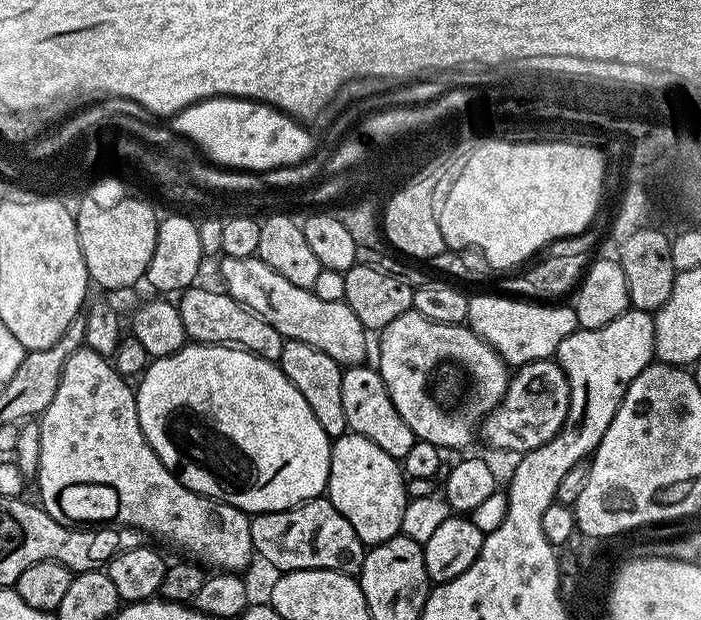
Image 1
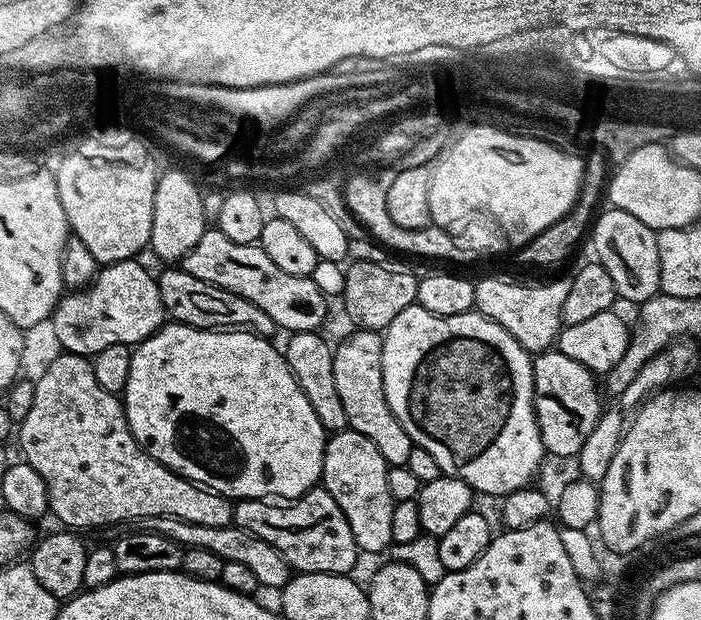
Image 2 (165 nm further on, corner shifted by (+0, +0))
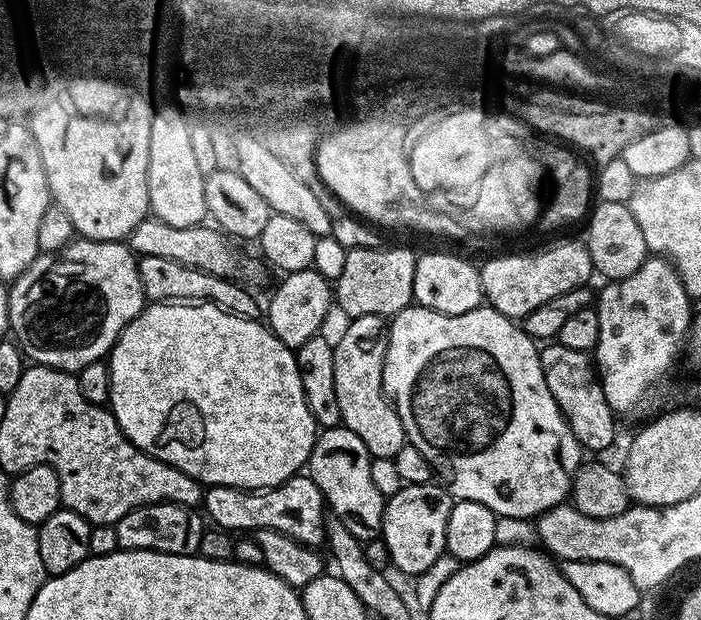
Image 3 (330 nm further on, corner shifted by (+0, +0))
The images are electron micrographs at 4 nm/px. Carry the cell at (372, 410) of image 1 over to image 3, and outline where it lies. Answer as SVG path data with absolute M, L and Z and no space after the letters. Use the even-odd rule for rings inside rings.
M366 314L357 320L349 319L344 333L334 340L334 390L338 397L340 422L343 427L354 430L370 455L378 459L395 460L398 450L406 443L402 418L398 418L395 406L388 399L384 390L384 363L388 349L389 321L382 316Z

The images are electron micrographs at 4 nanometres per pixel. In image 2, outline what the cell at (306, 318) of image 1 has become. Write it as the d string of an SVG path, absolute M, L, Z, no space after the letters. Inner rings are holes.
M215 226L209 227L202 238L198 238L198 246L184 256L182 266L186 274L194 274L194 278L202 278L202 282L230 290L246 298L246 302L254 302L254 306L259 306L274 318L277 329L284 331L285 328L288 334L317 331L328 312L329 301L322 290L314 286L311 276L285 274L270 262L266 250L262 250L259 243L230 242L230 238Z

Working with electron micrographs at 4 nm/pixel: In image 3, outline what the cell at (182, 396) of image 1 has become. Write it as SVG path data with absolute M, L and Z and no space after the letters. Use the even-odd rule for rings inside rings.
M152 302L149 303L122 330L116 340L116 345L106 357L109 372L109 398L112 416L118 426L128 437L128 441L138 446L146 454L190 474L199 480L201 485L225 484L231 488L246 488L259 490L273 488L286 483L291 476L297 475L307 465L312 447L316 444L318 425L310 414L310 406L306 406L306 394L302 390L302 378L298 370L296 353L287 348L259 319L247 320L245 316L235 316L213 304L182 304L179 302Z

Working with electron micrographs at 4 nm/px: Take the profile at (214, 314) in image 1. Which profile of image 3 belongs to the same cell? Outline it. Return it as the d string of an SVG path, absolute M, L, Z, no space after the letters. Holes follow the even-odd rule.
M139 257L140 277L145 297L152 302L179 302L182 304L213 304L235 316L245 316L247 320L257 319L262 312L262 304L247 292L243 283L228 280L225 276L215 276L174 262L174 258Z

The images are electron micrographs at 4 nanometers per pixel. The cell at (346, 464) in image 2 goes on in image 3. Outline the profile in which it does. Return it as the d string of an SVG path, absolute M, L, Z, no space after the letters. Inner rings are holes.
M341 426L325 428L317 435L306 465L307 475L312 477L318 490L322 490L327 511L340 518L350 534L361 542L380 536L386 503L386 497L374 486L372 460L362 438L358 438L354 430Z

